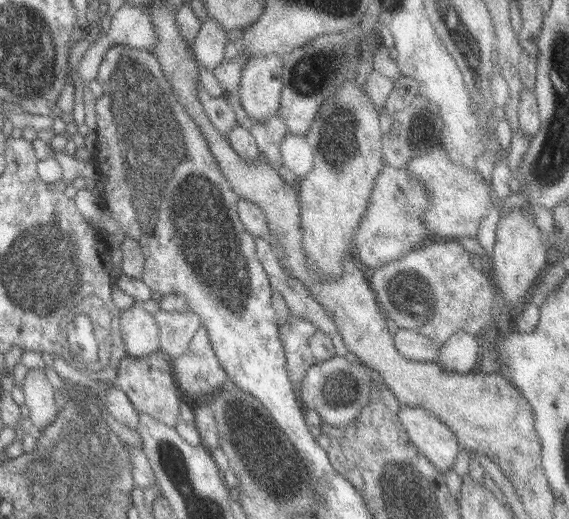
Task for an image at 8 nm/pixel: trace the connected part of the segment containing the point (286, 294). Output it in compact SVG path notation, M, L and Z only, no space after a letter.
M259 237L254 238L254 250L255 250L255 257L257 257L257 261L261 265L263 272L266 274L268 283L272 288L273 292L277 292L285 302L287 306L288 313L307 321L310 321L319 331L330 335L332 346L334 347L334 355L346 357L348 353L345 349L345 346L342 344L340 340L339 334L335 331L335 326L333 325L333 320L322 310L322 307L317 303L310 295L309 292L306 290L306 287L295 280L294 278L287 277L285 273L283 273L283 269L279 265L277 257L275 257L275 253L273 253L273 247L269 243L268 239L263 239Z

